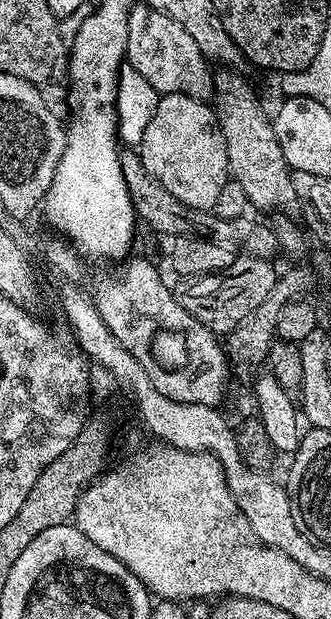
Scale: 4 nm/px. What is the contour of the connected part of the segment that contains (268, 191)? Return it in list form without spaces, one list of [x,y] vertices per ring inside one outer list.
[[[229,66],[218,67],[213,72],[215,89],[215,111],[217,121],[221,123],[223,138],[227,142],[227,162],[229,175],[247,194],[250,205],[255,209],[262,208],[272,214],[289,214],[292,208],[298,207],[299,201],[293,189],[293,172],[289,163],[283,158],[273,129],[270,113],[261,109],[253,88]]]

